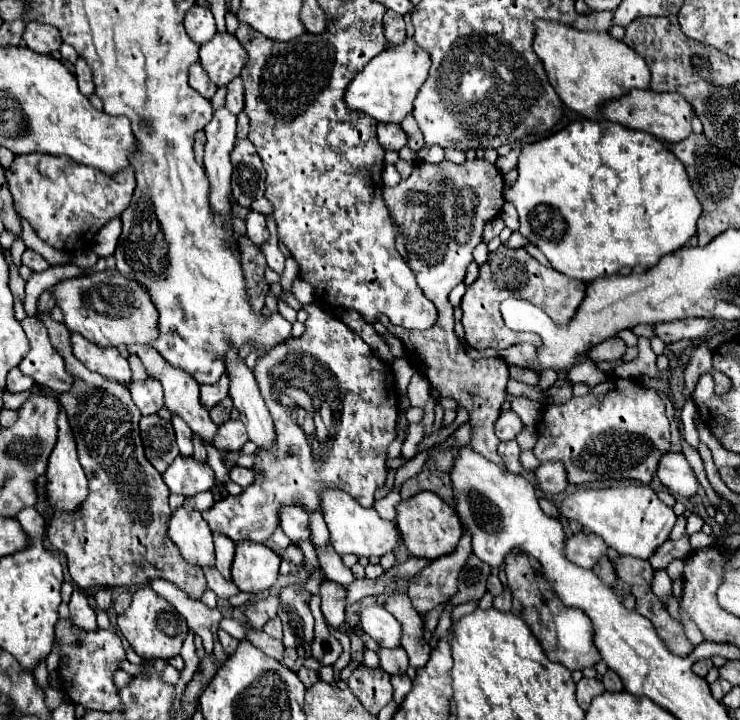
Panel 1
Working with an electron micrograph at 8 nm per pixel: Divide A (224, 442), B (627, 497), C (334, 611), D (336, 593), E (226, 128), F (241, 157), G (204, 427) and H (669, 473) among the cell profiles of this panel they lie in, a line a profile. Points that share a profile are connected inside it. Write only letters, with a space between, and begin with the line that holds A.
A
B
C D
E
F
G
H

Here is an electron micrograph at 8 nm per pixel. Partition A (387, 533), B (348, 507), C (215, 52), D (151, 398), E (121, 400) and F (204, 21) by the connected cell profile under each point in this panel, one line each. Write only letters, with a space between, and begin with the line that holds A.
A B
C
D
E
F

